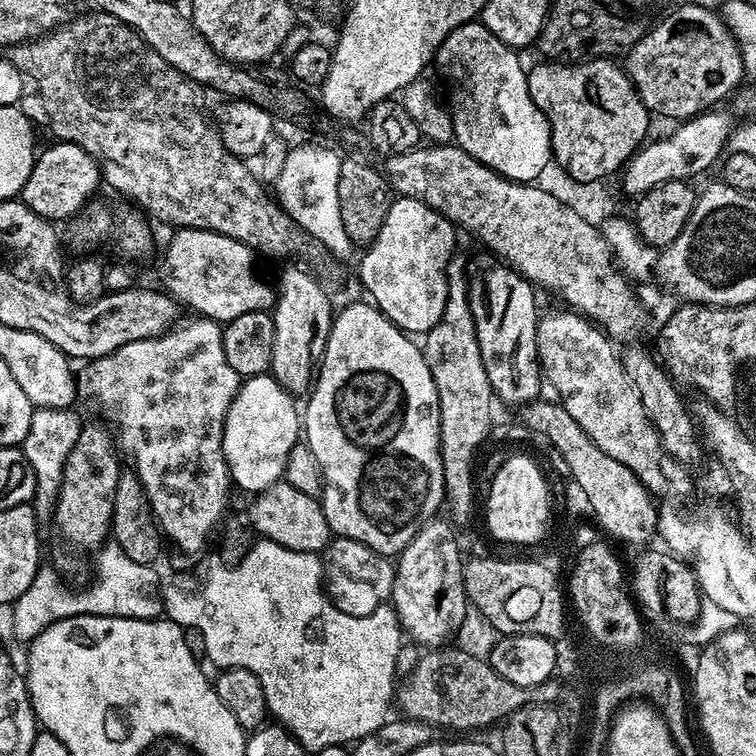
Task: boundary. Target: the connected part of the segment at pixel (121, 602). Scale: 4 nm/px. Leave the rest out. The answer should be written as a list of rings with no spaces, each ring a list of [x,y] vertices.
[[[108,542],[95,553],[96,581],[81,592],[71,592],[55,571],[37,572],[34,582],[30,582],[30,590],[22,594],[15,604],[11,605],[12,632],[23,642],[31,642],[36,635],[55,620],[71,616],[121,616],[122,618],[145,619],[146,612],[140,607],[143,604],[157,603],[158,593],[152,586],[148,572],[134,558],[126,558],[124,548],[114,542]]]

